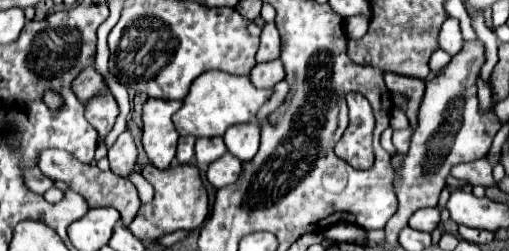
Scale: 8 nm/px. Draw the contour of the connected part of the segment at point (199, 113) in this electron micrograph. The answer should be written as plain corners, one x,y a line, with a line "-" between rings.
203,72
199,78
193,80
191,84
191,90
189,94
185,96
183,100
183,106
175,112
173,116
173,124
175,124
175,130
181,134
181,136
223,136
225,130
231,126
231,124
245,124
245,122
251,122
255,120
261,104
271,96
271,90
259,90
251,84
249,76
229,76
225,72

